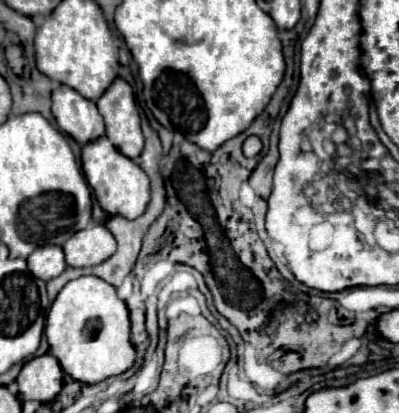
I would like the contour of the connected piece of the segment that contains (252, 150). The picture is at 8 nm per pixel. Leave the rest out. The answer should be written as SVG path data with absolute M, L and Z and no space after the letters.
M247 137L243 143L243 153L247 157L257 157L261 151L261 139L259 137Z

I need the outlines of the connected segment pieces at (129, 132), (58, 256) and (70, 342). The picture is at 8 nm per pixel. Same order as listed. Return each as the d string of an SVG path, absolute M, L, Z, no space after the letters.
M117 77L105 95L97 99L97 107L105 119L107 139L125 157L137 159L143 151L143 133L131 85Z
M37 247L37 251L33 251L33 255L27 257L29 263L29 271L43 281L49 281L53 277L59 277L67 263L63 257L63 249L61 247Z
M87 275L69 281L53 301L53 305L47 311L45 336L49 341L51 355L59 361L61 369L71 375L75 381L81 383L99 383L111 375L121 375L127 371L135 361L135 349L129 341L129 311L127 305L117 297L115 287L105 283L99 277Z

